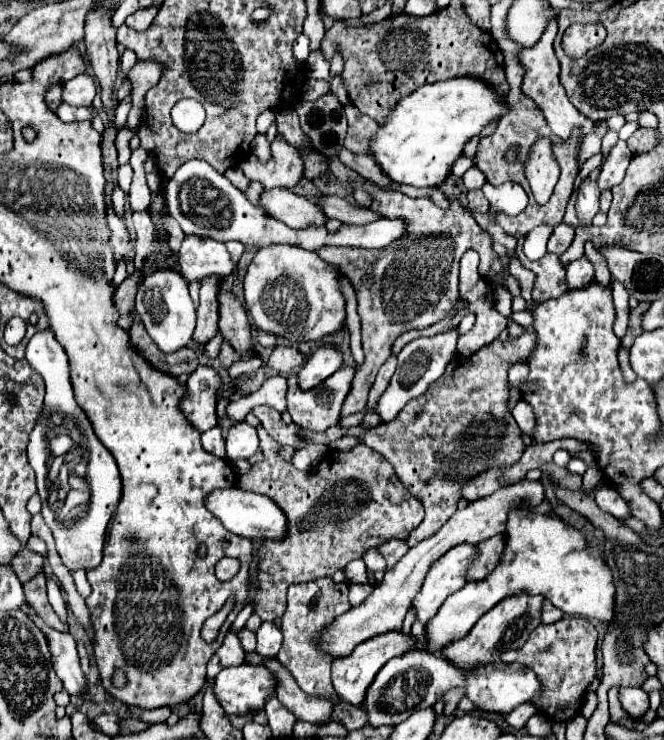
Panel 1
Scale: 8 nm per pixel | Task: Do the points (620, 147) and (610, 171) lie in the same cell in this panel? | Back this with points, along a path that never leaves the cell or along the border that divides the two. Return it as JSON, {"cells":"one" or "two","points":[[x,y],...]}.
{"cells":"one","points":[[615,159]]}

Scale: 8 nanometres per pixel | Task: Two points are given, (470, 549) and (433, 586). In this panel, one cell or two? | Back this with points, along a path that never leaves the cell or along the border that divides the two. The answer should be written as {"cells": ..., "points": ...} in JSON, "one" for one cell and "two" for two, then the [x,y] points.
{"cells":"one","points":[[440,570]]}

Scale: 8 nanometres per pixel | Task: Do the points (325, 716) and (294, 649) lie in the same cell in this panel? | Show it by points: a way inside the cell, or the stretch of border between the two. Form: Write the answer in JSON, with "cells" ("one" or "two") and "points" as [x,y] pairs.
{"cells":"two","points":[[275,658],[287,670],[290,670],[301,690],[306,691],[311,696],[327,699],[334,705]]}

